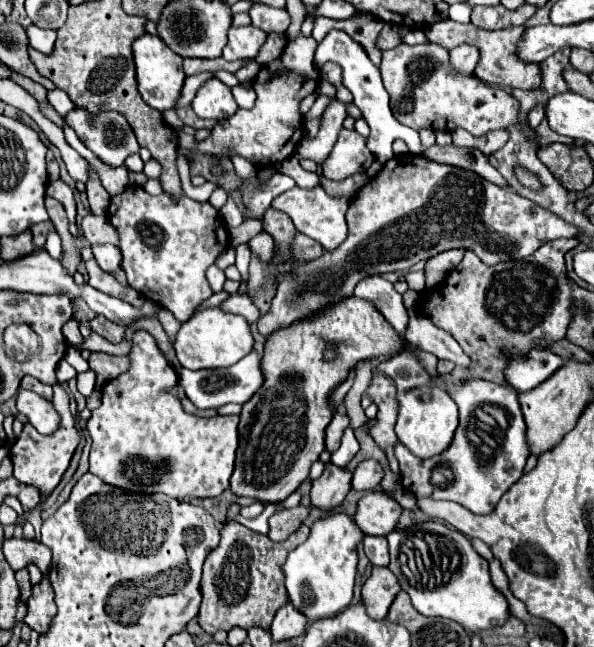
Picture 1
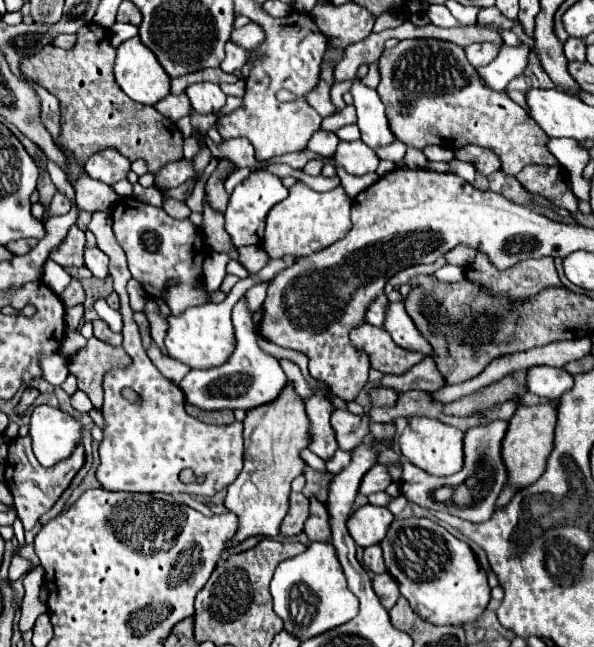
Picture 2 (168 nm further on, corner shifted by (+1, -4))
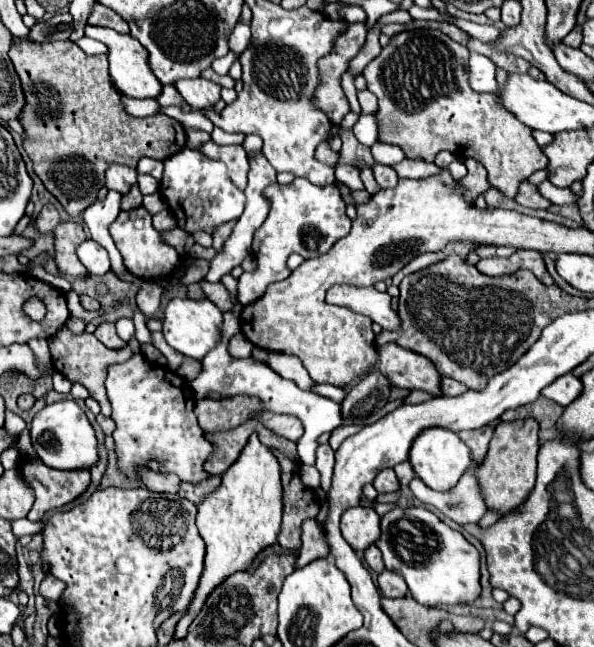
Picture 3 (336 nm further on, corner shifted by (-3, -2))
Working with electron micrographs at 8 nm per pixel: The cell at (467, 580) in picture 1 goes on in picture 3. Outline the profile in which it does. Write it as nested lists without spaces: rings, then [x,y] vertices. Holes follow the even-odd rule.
[[[397,507],[381,517],[381,537],[375,545],[383,553],[385,567],[405,579],[411,597],[421,605],[465,605],[481,595],[479,551],[425,507],[409,507],[405,511]]]

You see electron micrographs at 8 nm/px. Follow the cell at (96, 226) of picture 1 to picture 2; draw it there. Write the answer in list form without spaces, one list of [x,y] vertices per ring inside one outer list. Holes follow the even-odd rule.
[[[131,279],[127,283],[127,293],[129,293],[129,301],[131,301],[131,309],[133,311],[143,311],[145,303],[149,301],[147,293],[143,291],[143,287],[139,287],[139,283],[135,279]]]

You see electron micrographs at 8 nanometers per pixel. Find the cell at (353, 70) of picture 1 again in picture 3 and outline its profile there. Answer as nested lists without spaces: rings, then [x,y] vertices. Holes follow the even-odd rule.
[[[377,113],[361,115],[353,127],[353,133],[363,145],[371,147],[377,141]]]

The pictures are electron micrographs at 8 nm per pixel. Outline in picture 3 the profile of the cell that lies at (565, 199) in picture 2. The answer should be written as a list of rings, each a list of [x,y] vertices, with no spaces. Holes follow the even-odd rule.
[[[527,179],[519,185],[519,193],[517,193],[515,199],[517,199],[521,205],[533,207],[533,209],[547,209],[547,207],[551,207],[551,203],[549,203],[545,197],[541,197],[537,185],[529,183]]]

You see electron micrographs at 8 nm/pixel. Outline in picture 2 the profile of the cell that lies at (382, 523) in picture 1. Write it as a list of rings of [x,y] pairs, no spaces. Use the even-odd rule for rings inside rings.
[[[367,503],[349,517],[347,529],[349,529],[349,535],[355,539],[355,543],[365,549],[369,545],[381,543],[391,521],[393,521],[393,515],[385,507],[375,507]]]

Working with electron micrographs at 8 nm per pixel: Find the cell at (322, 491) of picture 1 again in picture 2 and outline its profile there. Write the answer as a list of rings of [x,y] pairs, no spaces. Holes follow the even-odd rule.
[[[311,499],[309,519],[305,523],[305,535],[309,541],[329,541],[331,529],[329,529],[329,515],[325,503],[319,503],[317,499]]]

